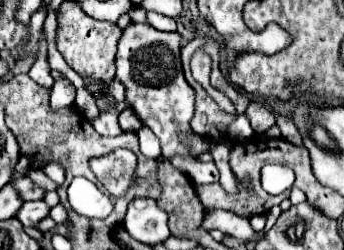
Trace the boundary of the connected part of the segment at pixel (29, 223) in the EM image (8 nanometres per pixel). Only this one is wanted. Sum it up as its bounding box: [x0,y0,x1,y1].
[17,199,49,227]

